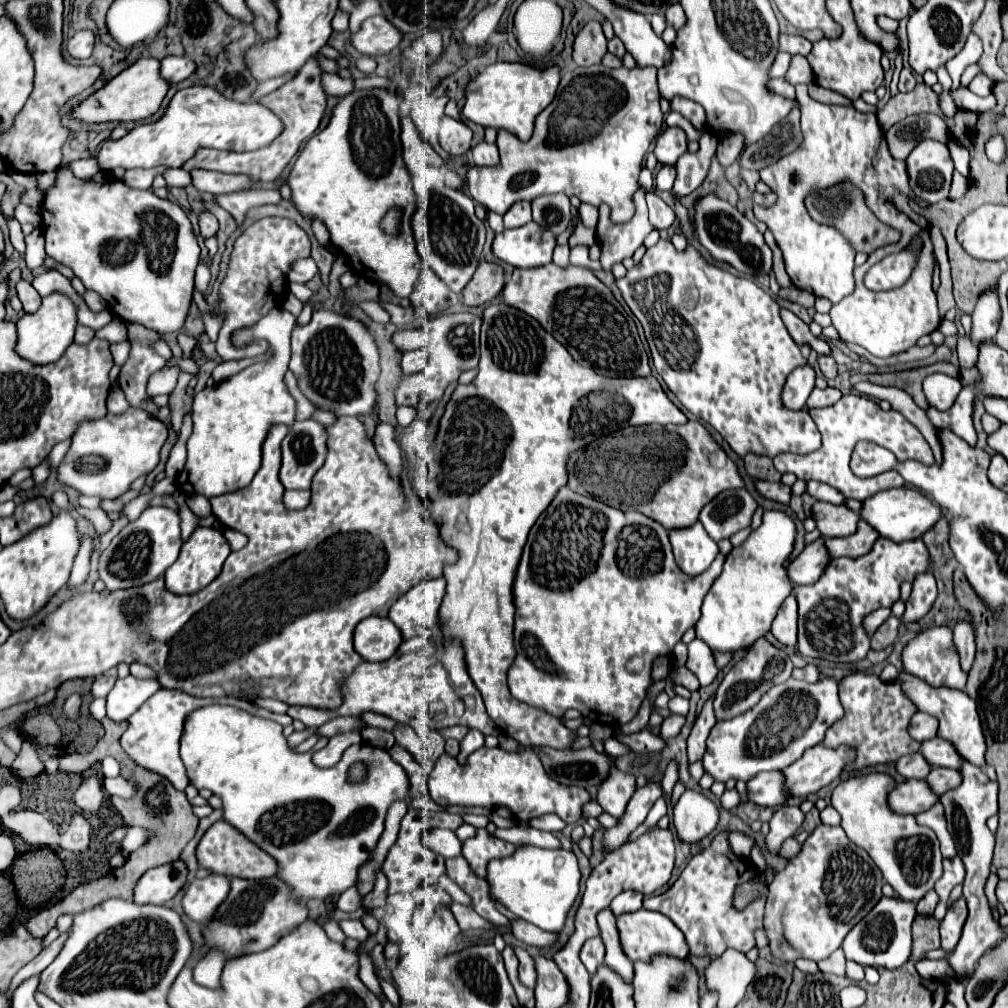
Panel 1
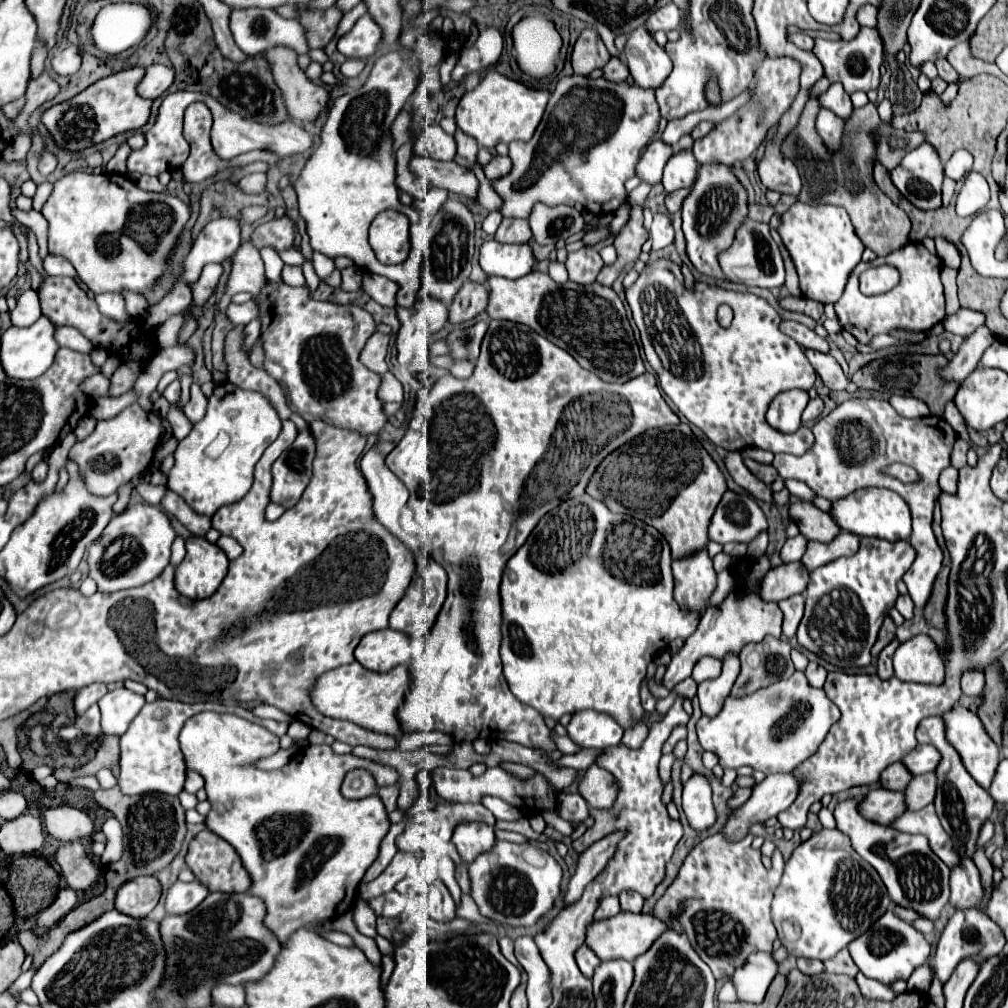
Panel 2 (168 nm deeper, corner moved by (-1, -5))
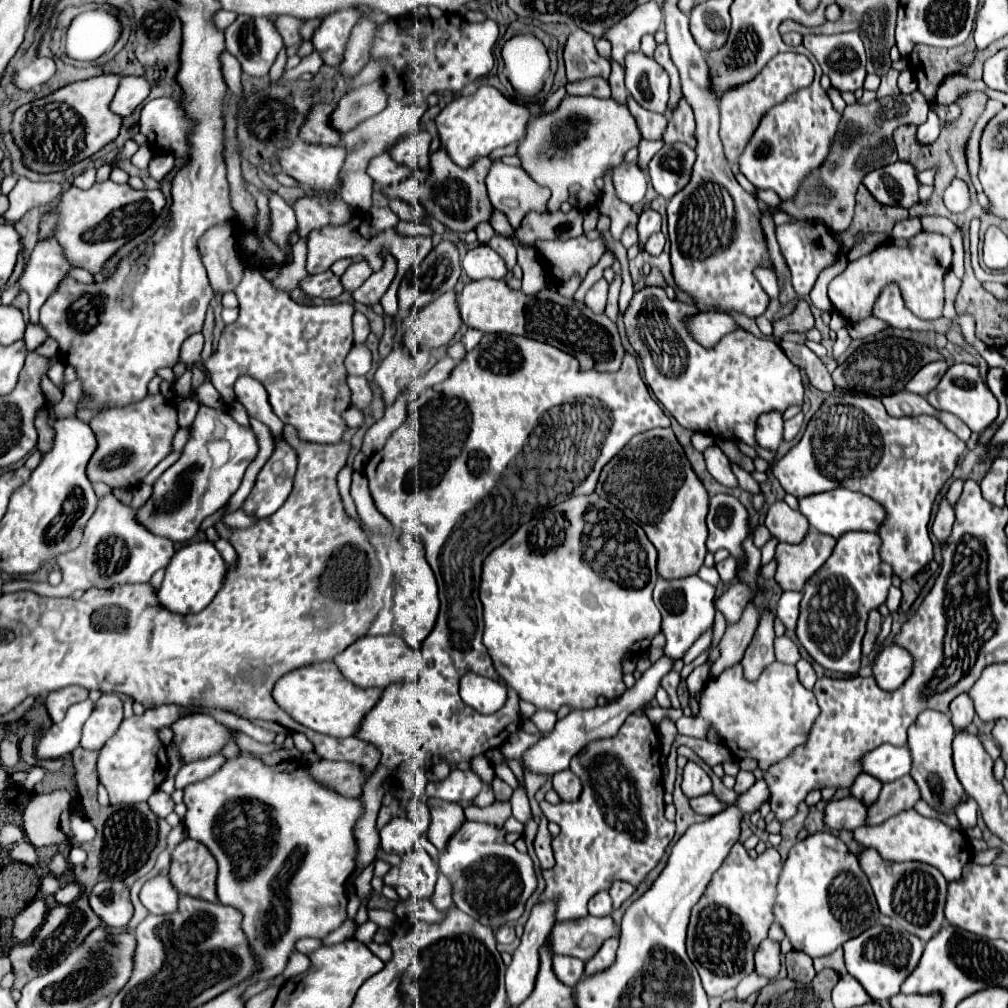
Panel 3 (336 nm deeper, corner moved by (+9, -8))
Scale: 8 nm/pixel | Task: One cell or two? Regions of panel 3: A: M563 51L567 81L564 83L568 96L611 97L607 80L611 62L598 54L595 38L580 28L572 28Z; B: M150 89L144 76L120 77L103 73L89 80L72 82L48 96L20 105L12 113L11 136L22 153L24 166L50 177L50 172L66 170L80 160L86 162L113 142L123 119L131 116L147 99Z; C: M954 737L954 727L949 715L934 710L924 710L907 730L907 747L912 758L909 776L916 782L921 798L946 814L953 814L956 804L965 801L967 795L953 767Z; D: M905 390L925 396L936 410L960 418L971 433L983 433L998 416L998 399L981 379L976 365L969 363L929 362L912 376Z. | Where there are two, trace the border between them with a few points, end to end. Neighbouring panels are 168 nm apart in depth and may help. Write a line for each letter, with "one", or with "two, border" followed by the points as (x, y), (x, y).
A: two, border (606, 81), (602, 77), (595, 76), (566, 82)
B: two, border (121, 77), (108, 106), (122, 119)
C: one
D: two, border (950, 363), (939, 377), (937, 384), (926, 396)

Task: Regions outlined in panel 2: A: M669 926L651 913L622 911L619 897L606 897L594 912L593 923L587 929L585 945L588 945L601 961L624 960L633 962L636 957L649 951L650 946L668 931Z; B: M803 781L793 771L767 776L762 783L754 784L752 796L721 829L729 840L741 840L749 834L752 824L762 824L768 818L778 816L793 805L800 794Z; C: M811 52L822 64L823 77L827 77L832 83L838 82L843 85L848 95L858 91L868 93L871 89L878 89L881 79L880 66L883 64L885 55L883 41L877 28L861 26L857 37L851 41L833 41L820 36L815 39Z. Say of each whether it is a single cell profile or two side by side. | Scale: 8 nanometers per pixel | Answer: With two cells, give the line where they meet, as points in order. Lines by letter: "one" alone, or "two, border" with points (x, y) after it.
A: two, border (620, 909), (614, 916), (593, 920)
B: one
C: one

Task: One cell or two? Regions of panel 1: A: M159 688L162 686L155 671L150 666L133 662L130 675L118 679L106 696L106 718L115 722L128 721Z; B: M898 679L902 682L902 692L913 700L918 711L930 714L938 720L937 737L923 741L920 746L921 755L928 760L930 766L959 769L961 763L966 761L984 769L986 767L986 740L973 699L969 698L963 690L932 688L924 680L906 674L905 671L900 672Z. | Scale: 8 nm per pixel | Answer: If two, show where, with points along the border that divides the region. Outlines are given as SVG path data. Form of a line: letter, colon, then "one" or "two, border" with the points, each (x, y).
A: two, border (129, 675), (134, 675), (140, 679), (155, 678)
B: two, border (937, 737), (946, 739), (963, 760)

